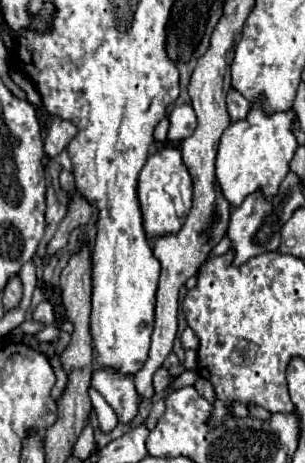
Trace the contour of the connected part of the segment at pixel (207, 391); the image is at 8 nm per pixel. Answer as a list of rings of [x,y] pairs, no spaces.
[[[199,378],[199,380],[197,380],[197,384],[195,384],[195,388],[197,388],[197,392],[199,392],[203,398],[207,398],[209,402],[215,402],[215,400],[217,400],[215,390],[213,390],[213,386],[211,386],[211,382],[207,382],[207,380]]]

